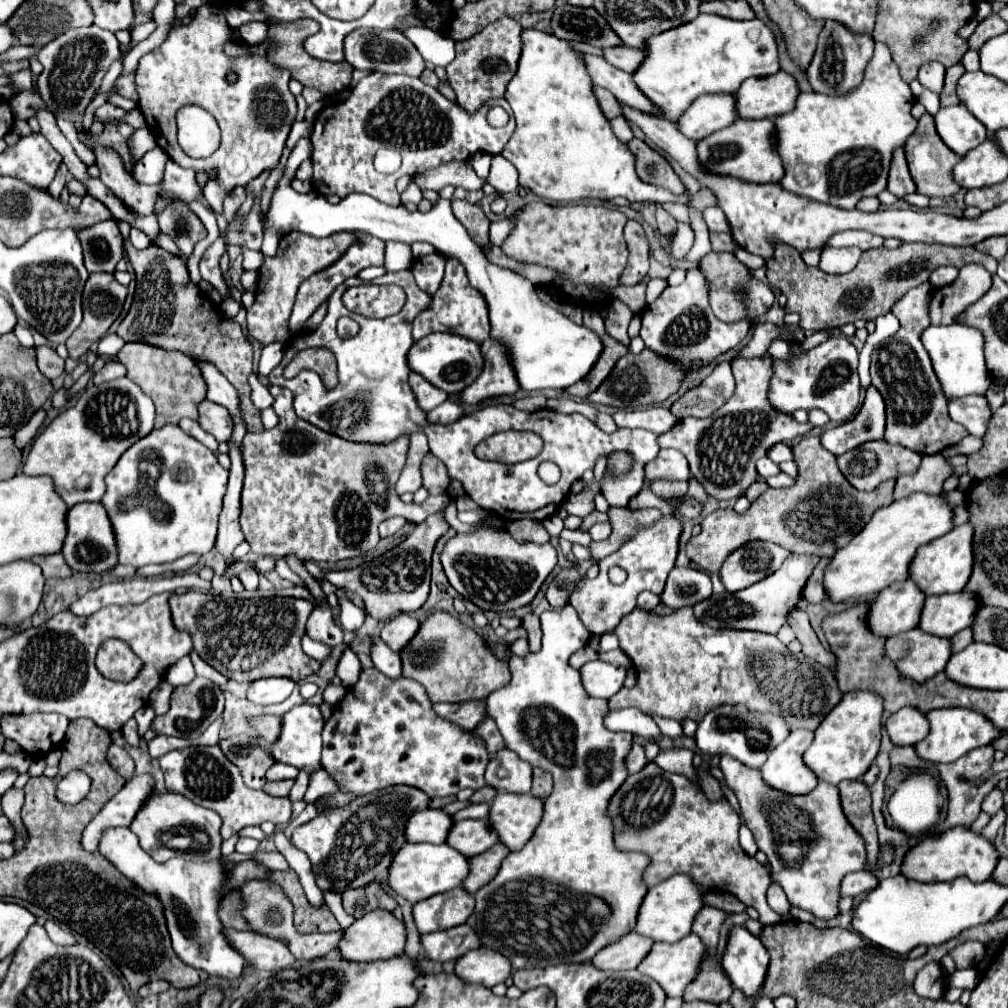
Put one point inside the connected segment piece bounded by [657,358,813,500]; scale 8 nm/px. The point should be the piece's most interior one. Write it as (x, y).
(721, 450)

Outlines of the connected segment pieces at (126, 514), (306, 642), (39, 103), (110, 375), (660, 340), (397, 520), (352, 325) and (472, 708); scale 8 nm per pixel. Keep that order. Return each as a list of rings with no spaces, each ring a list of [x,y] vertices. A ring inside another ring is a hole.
[[[165,424],[163,428],[153,430],[149,436],[133,444],[133,448],[129,448],[129,452],[125,452],[125,456],[121,456],[121,460],[115,464],[113,472],[107,474],[107,490],[101,498],[101,504],[105,506],[113,524],[119,564],[141,568],[147,564],[173,562],[185,554],[203,556],[213,550],[217,540],[219,514],[223,510],[223,496],[227,492],[227,476],[229,474],[217,462],[217,456],[199,444],[193,436],[183,432],[177,424]],[[139,460],[159,460],[159,476],[155,480],[143,476],[139,470]]]
[[[307,634],[303,636],[301,644],[303,644],[303,652],[305,652],[305,654],[309,654],[311,658],[319,660],[319,662],[327,660],[327,658],[331,656],[331,650],[333,650],[333,648],[331,648],[331,646],[327,646],[327,644],[321,644],[321,642],[315,642],[315,640],[311,640]]]
[[[33,90],[15,94],[15,96],[9,100],[9,104],[11,104],[11,110],[13,110],[15,118],[19,118],[19,120],[27,120],[27,118],[35,116],[35,110],[39,108],[46,109],[46,105],[43,100],[39,98],[39,94],[33,94]]]
[[[107,362],[101,370],[95,372],[93,376],[93,382],[99,386],[103,382],[109,382],[109,380],[117,380],[117,378],[123,378],[125,376],[125,368],[117,362]]]
[[[689,268],[687,270],[687,278],[683,284],[671,288],[667,286],[663,290],[663,294],[655,300],[653,306],[649,306],[641,320],[641,332],[639,336],[643,338],[645,346],[655,352],[661,358],[667,358],[669,362],[673,362],[679,370],[683,370],[685,374],[693,374],[699,372],[701,368],[709,366],[717,356],[733,350],[739,342],[745,340],[745,336],[749,334],[751,322],[755,322],[763,312],[767,312],[774,303],[775,297],[771,288],[757,282],[755,278],[751,278],[749,286],[747,286],[747,304],[749,304],[749,320],[741,320],[741,322],[733,322],[733,324],[725,324],[721,320],[717,320],[709,308],[709,300],[707,300],[707,284],[705,278],[701,274],[699,268]]]
[[[403,516],[387,518],[387,520],[383,520],[383,522],[379,524],[379,534],[381,534],[381,538],[389,538],[389,536],[393,536],[395,532],[399,532],[405,524],[407,524],[407,520],[405,520]]]
[[[341,318],[339,320],[339,336],[341,338],[351,338],[357,334],[357,322],[351,318]]]
[[[469,700],[465,704],[433,704],[433,712],[469,732],[485,718],[485,702]]]

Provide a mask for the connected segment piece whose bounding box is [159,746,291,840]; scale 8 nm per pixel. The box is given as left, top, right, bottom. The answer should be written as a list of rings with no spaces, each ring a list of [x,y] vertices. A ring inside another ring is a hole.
[[[187,746],[171,750],[159,758],[161,770],[165,772],[165,786],[171,792],[189,796],[195,804],[215,810],[221,820],[221,838],[227,840],[243,826],[259,826],[265,820],[273,824],[287,824],[291,818],[291,800],[269,796],[265,790],[251,790],[243,784],[235,764],[231,764],[219,746]]]

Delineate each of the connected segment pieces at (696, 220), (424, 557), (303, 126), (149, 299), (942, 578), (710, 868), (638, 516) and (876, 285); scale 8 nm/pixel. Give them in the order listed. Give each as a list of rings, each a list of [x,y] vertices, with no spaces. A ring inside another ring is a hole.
[[[689,208],[689,218],[691,218],[693,228],[695,228],[695,244],[693,244],[693,248],[689,250],[689,254],[683,258],[683,262],[695,264],[701,256],[705,256],[707,252],[711,252],[711,242],[709,242],[707,226],[705,226],[705,222],[701,220],[701,212],[693,212],[693,208]]]
[[[445,510],[431,514],[425,522],[417,524],[415,530],[393,550],[387,550],[379,558],[365,562],[363,566],[339,572],[325,572],[325,580],[329,580],[337,588],[347,588],[359,594],[367,606],[367,612],[377,620],[389,620],[397,614],[409,614],[419,610],[429,596],[431,582],[431,554],[439,536],[449,530],[449,524],[443,516]]]
[[[303,120],[303,122],[295,122],[295,124],[291,126],[289,138],[287,138],[287,146],[295,146],[301,136],[309,136],[309,134],[311,134],[311,126],[313,126],[313,124],[309,124],[309,122],[305,122],[305,120]]]
[[[149,246],[145,250],[133,248],[129,264],[133,266],[137,276],[137,288],[133,304],[119,324],[117,334],[125,342],[137,340],[167,350],[181,350],[193,358],[203,358],[215,364],[239,394],[241,418],[247,426],[247,432],[261,434],[263,424],[259,418],[259,408],[253,406],[249,398],[251,388],[247,384],[247,376],[251,374],[253,350],[249,340],[241,332],[241,326],[235,320],[225,318],[209,298],[205,298],[203,294],[199,298],[199,288],[195,290],[195,284],[189,280],[183,258],[173,256],[157,246]]]
[[[967,522],[963,526],[955,526],[945,536],[921,546],[913,558],[911,580],[921,588],[925,596],[939,596],[947,592],[961,592],[969,580],[969,572],[973,566],[973,550],[971,550],[973,526]]]
[[[649,762],[641,772],[629,774],[611,796],[607,816],[613,820],[613,840],[619,850],[637,850],[649,856],[651,862],[643,872],[647,888],[669,876],[687,874],[703,890],[729,890],[745,906],[753,906],[759,912],[761,924],[777,924],[777,920],[781,920],[765,900],[765,892],[771,884],[769,872],[739,846],[739,816],[727,800],[711,802],[685,776],[665,772],[657,768],[655,762]],[[655,808],[667,810],[653,818],[651,812],[655,814]]]
[[[609,508],[607,514],[612,527],[611,536],[603,542],[591,544],[591,554],[595,560],[613,554],[619,546],[623,546],[629,538],[633,538],[633,534],[637,534],[637,530],[647,528],[661,518],[659,510],[629,512],[627,508]]]
[[[777,242],[775,258],[769,260],[767,278],[787,296],[785,312],[795,312],[801,316],[799,326],[803,330],[823,330],[823,328],[839,328],[849,322],[857,322],[861,318],[875,320],[879,314],[891,310],[893,302],[897,302],[909,288],[929,280],[929,274],[939,266],[955,266],[963,268],[965,264],[983,264],[991,274],[997,272],[997,260],[989,254],[975,250],[973,246],[953,248],[953,246],[937,246],[937,244],[901,244],[895,250],[875,248],[863,252],[859,264],[847,274],[825,274],[819,268],[805,266],[801,254],[795,248]]]

